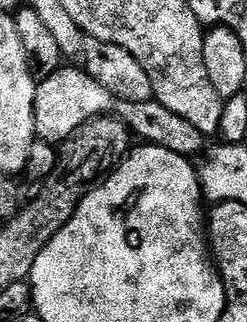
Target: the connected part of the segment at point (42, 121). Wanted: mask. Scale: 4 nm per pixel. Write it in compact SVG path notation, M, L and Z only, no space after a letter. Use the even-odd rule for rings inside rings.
M63 66L51 74L51 78L40 81L35 94L35 130L36 139L45 141L54 146L60 146L79 126L83 126L88 120L94 120L96 116L118 117L129 127L134 137L142 136L142 141L148 142L155 148L166 148L175 154L186 158L193 155L207 144L206 137L202 136L187 118L179 118L179 114L171 114L167 106L163 106L155 98L147 102L127 102L121 100L111 90L99 86L95 78L91 78L84 67L69 68Z

